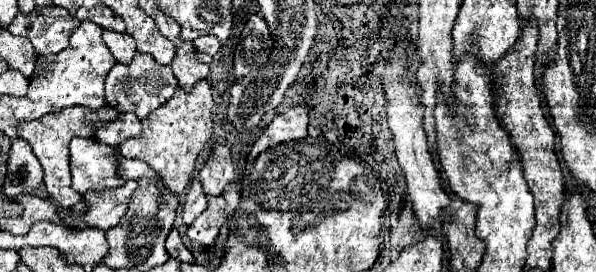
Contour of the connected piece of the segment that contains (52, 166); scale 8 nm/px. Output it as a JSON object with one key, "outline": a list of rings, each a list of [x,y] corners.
{"outline":[[[106,104],[98,110],[90,110],[90,108],[84,108],[84,106],[72,106],[72,108],[64,108],[62,112],[56,112],[56,114],[46,114],[38,120],[20,120],[16,124],[18,136],[24,138],[32,146],[32,152],[36,154],[36,158],[40,160],[40,164],[44,168],[44,184],[46,184],[46,190],[48,190],[50,198],[56,204],[60,204],[62,208],[70,208],[82,198],[70,186],[70,166],[68,166],[68,162],[70,162],[70,152],[68,152],[70,140],[74,136],[94,138],[98,128],[102,128],[104,124],[116,122],[116,120],[120,120],[118,108]]]}

